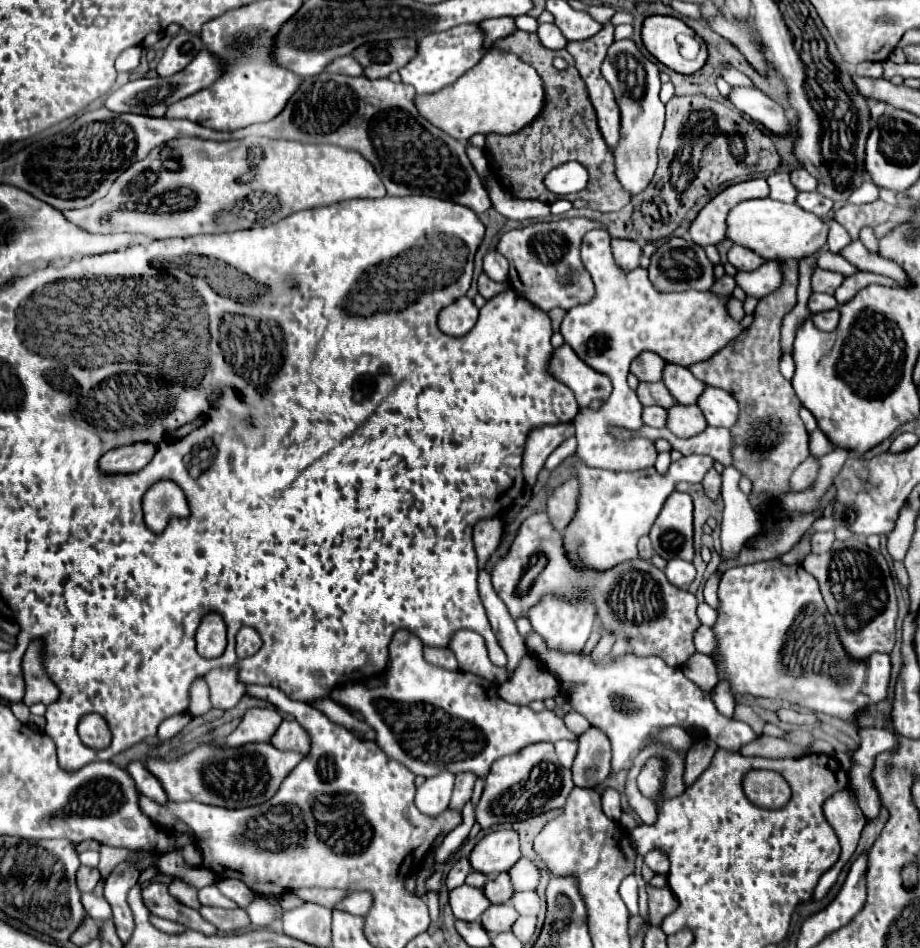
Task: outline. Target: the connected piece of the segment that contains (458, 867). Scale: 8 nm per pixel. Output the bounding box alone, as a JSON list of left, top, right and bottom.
[446,858,472,890]

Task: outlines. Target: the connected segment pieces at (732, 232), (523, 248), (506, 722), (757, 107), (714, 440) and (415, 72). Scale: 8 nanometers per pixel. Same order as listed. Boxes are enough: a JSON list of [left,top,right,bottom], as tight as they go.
[[728,198,828,260],[498,218,602,312],[330,630,578,778],[730,88,792,136],[648,428,732,466],[400,24,484,94]]

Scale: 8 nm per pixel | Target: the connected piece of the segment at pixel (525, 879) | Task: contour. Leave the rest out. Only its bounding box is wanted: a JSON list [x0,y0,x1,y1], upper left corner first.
[510,858,540,892]

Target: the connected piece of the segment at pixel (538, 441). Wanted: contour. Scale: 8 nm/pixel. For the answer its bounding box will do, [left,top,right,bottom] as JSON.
[524,424,574,486]

